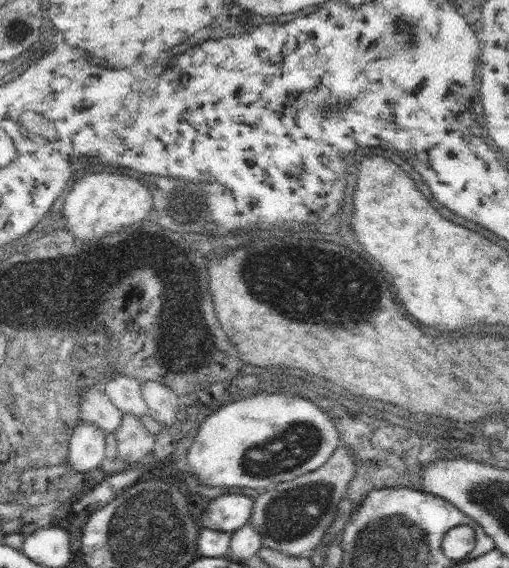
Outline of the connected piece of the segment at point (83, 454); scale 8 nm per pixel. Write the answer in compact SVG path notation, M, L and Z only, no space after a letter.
M79 424L75 426L69 446L63 456L67 456L67 462L71 464L71 470L77 474L87 474L89 470L97 470L105 456L105 432L99 430L95 424Z

